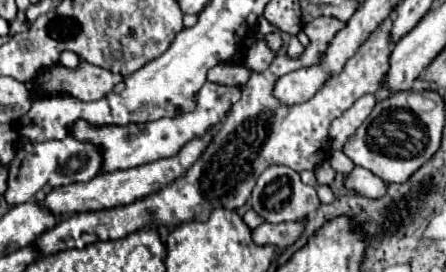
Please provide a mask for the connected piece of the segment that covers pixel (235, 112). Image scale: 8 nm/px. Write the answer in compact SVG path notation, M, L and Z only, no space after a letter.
M317 17L305 25L305 35L311 45L305 47L299 59L291 59L287 53L281 53L273 59L273 63L261 71L251 73L249 81L241 87L241 99L231 107L229 115L217 127L217 135L213 143L209 143L205 155L189 169L185 177L175 179L165 189L123 205L115 209L91 211L91 213L75 213L63 217L53 229L45 231L35 245L43 255L53 255L65 249L83 249L95 241L113 241L121 239L129 233L159 227L159 225L179 225L189 221L207 221L211 211L217 207L237 209L243 207L253 191L253 183L257 177L271 165L285 165L293 171L315 169L325 157L329 149L327 131L333 119L341 117L359 97L367 93L377 93L381 87L381 75L389 69L389 51L395 43L389 43L389 19L369 35L369 39L359 47L359 51L345 63L341 75L335 75L313 95L313 99L297 105L297 107L281 107L277 99L273 99L273 83L297 67L309 67L309 63L317 63L317 55L325 51L325 43L333 39L333 35L341 29L341 21L333 17Z

